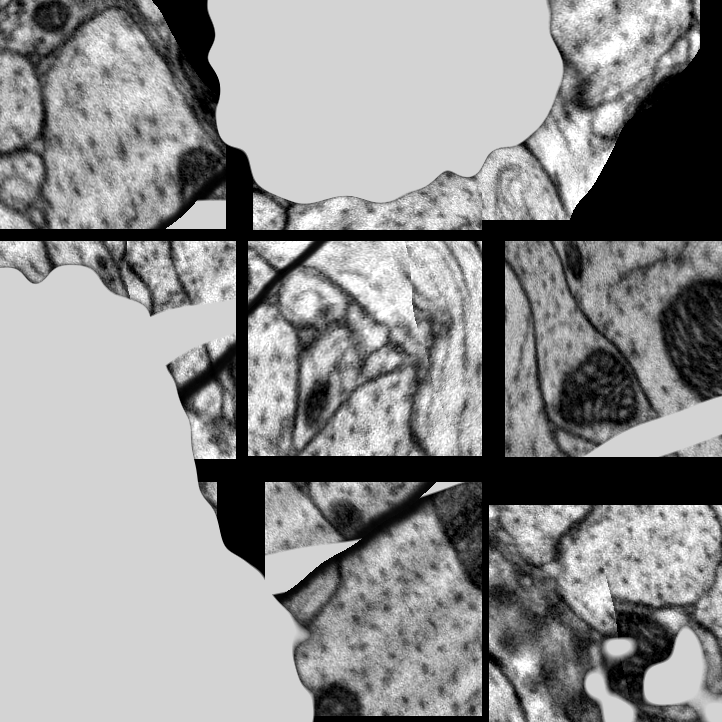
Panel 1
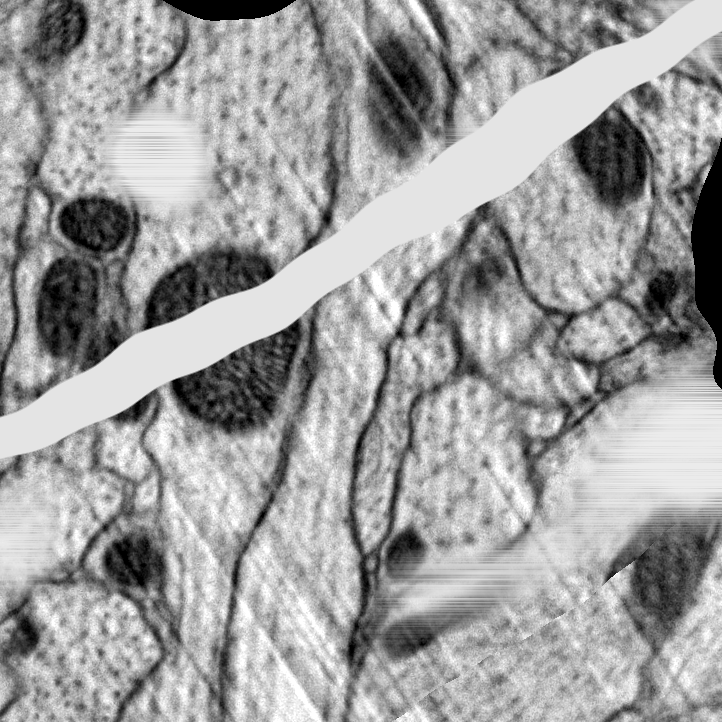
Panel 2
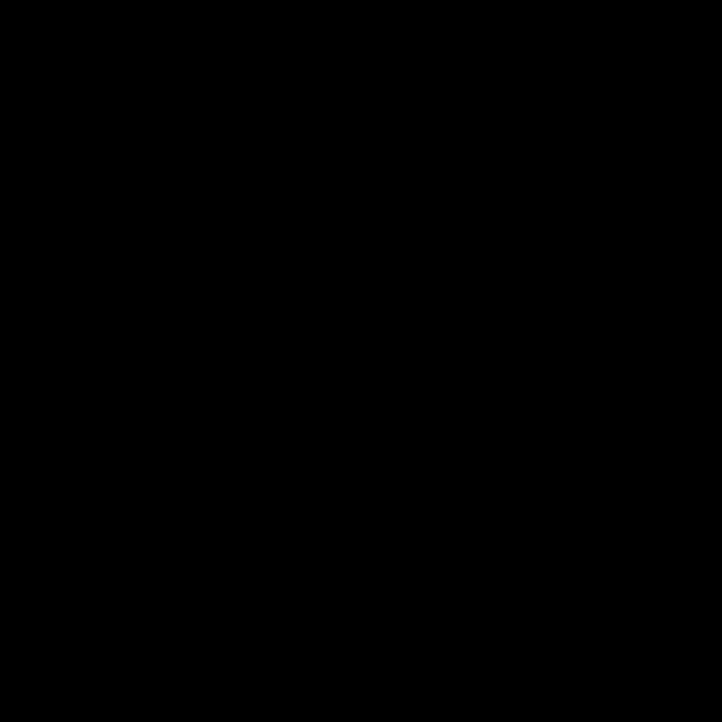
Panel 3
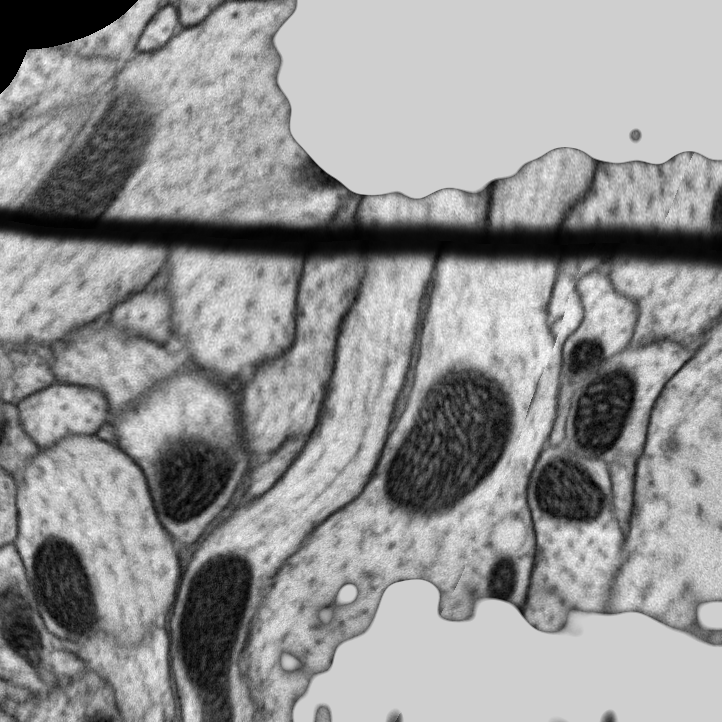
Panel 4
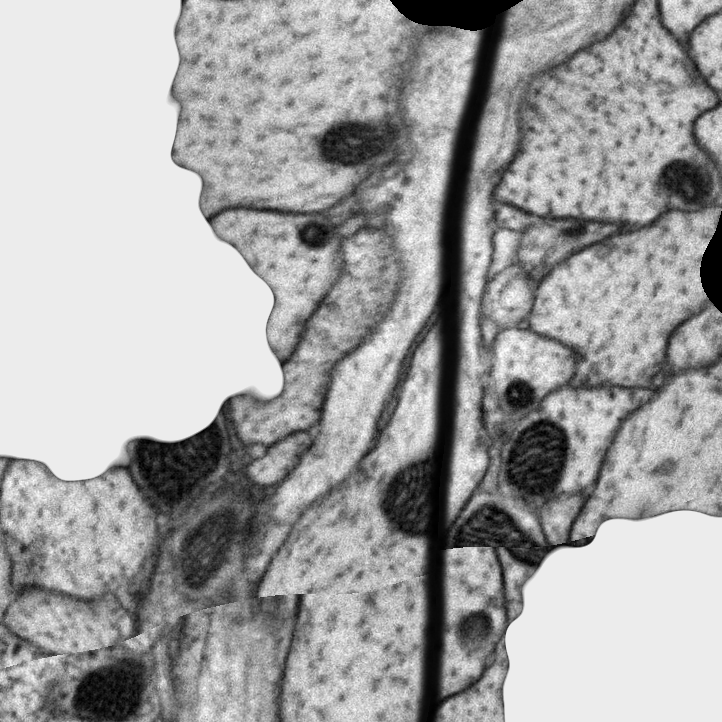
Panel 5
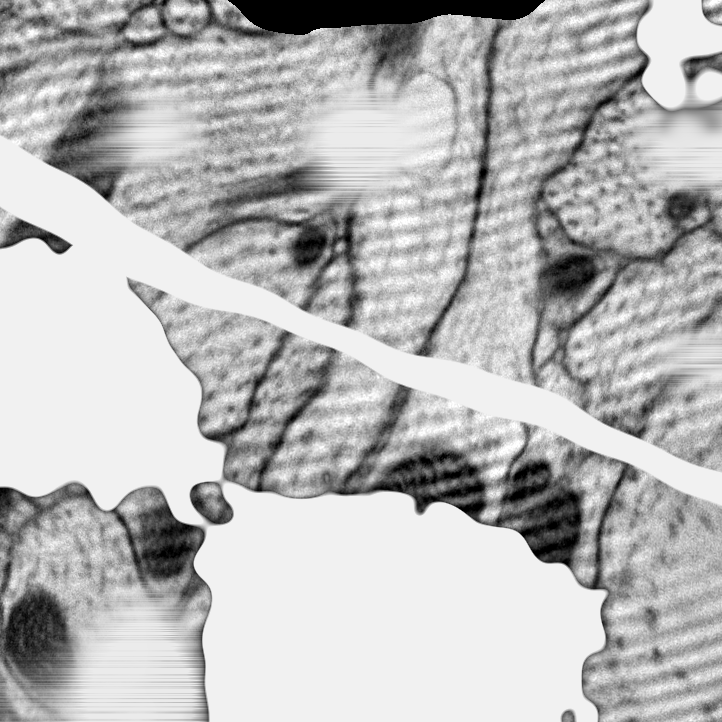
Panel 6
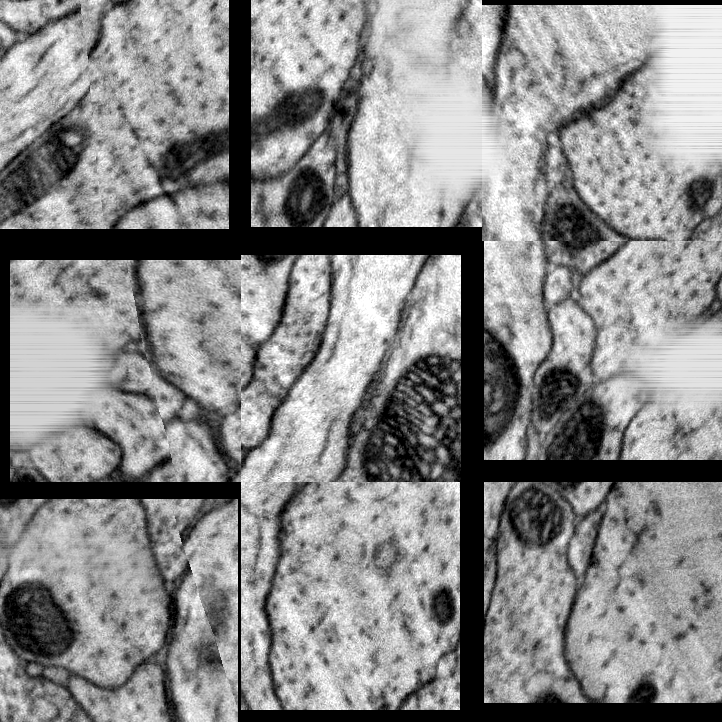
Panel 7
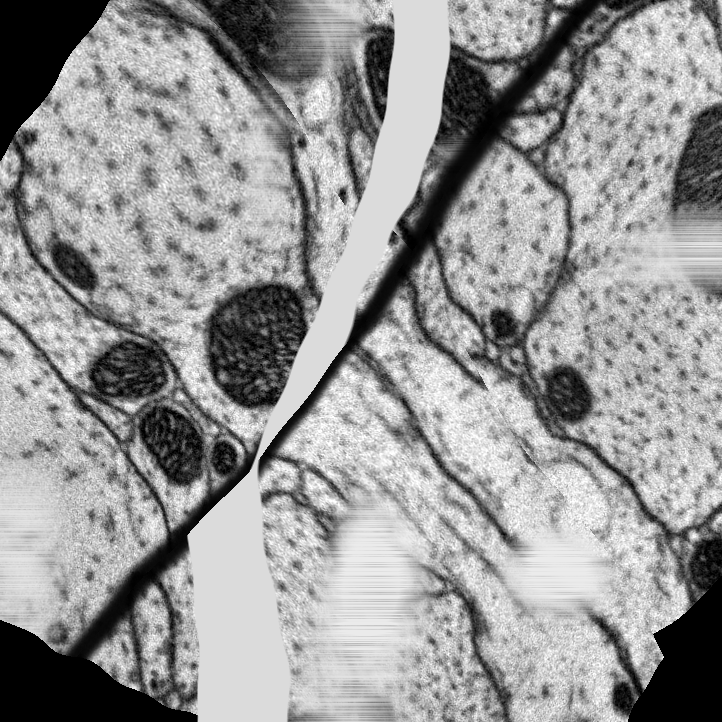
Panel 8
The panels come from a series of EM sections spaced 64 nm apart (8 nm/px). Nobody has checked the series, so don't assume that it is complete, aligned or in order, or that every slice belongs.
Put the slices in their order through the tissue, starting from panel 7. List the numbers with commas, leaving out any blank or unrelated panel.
7, 2, 6, 4, 8, 1, 5

